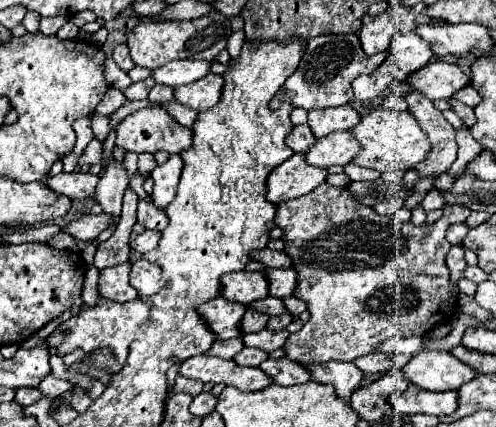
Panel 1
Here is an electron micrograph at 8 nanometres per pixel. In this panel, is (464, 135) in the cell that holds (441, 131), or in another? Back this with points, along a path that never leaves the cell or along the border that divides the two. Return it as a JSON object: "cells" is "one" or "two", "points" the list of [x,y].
{"cells":"two","points":[[448,171],[448,169],[450,169],[450,167],[453,165],[453,162],[455,162],[458,156],[456,131]]}

